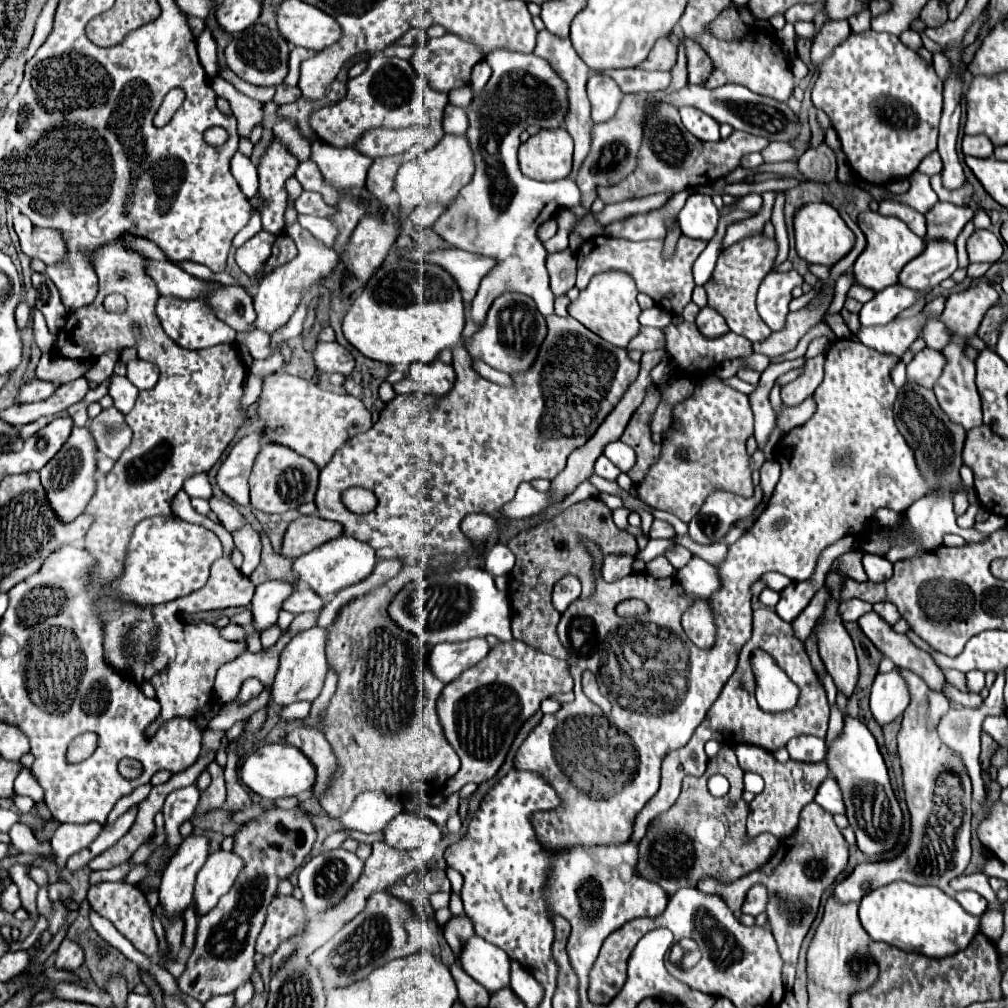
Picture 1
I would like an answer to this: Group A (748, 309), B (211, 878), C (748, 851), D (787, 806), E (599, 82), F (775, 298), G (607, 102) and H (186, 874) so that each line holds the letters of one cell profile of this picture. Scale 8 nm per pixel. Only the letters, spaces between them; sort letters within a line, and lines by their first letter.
A
B
C
D
E G
F
H

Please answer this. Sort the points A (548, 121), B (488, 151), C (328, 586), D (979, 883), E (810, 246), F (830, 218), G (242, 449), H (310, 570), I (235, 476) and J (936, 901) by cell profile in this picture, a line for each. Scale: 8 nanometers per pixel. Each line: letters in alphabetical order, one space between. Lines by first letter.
A B
C H
D
E F
G I
J

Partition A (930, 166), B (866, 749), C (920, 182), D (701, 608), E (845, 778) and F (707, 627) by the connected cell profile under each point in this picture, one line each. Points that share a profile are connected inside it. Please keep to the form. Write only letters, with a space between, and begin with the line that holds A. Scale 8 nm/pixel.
A
B E
C
D F

